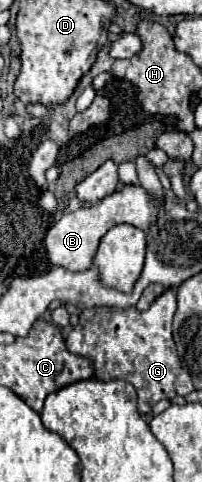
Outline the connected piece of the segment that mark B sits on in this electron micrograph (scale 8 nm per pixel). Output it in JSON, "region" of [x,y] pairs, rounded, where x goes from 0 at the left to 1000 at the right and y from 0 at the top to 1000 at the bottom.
{"region":[[[594,382],[554,402],[505,411],[485,423],[406,427],[376,440],[327,440],[218,494],[218,510],[238,519],[238,539],[267,552],[327,552],[327,560],[436,560],[465,539],[465,519],[485,519],[485,502],[525,477],[574,465],[653,465],[693,477],[733,477],[752,461],[772,461],[792,444],[792,423],[693,386],[693,382]]]}

